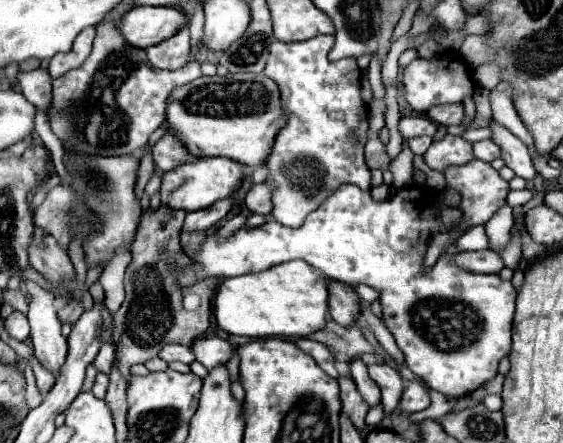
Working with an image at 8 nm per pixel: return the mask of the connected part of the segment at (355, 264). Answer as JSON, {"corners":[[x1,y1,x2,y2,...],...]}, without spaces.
{"corners":[[340,186,324,206,308,214,302,228,288,228,278,222,268,222,268,230,258,228,240,228,224,242,218,242,218,234,210,234,194,252,184,252,190,260,188,264,178,264,168,260,168,268,174,272,180,288,188,288,206,278,232,278,248,272,260,272,264,268,288,262,304,260,312,268,320,270,326,278,344,282,348,286,366,284,380,292,380,304,384,310,384,324,394,334,398,348,404,352,406,366,422,378,432,390,460,398,472,394,476,388,486,384,498,374,498,362,510,352,510,328,514,316,516,290,512,282,504,282,498,274,472,274,452,266,438,258,432,272,422,272,422,260,428,248,428,240,438,232,436,208,442,210,438,194,428,188,406,188,398,190,392,198,384,202,372,200,370,192,360,190,358,186]]}

